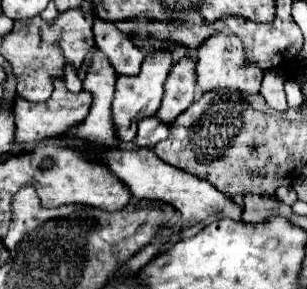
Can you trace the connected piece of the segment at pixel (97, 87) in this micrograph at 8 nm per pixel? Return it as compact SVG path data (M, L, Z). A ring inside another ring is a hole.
M100 51L92 53L92 61L88 73L82 81L82 89L92 93L92 107L88 117L68 129L62 135L82 135L82 139L90 139L90 143L110 143L118 147L118 139L114 139L114 121L112 121L112 99L116 87L116 73Z

